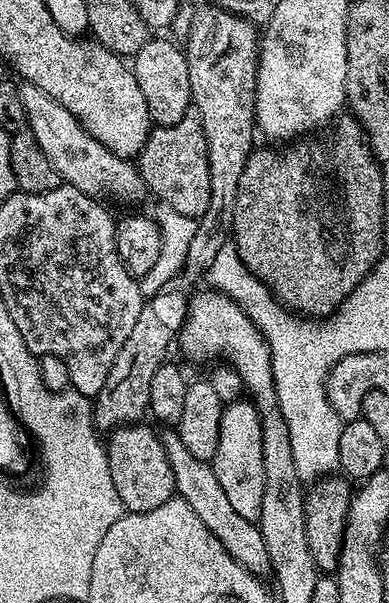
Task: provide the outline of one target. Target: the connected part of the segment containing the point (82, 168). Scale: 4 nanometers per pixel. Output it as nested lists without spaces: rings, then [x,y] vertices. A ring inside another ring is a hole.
[[[21,82],[19,84],[22,105],[25,107],[26,127],[34,133],[38,146],[50,165],[58,169],[61,180],[69,187],[76,187],[82,193],[93,197],[121,199],[124,203],[132,203],[146,194],[144,178],[140,176],[135,162],[115,155],[106,145],[102,145],[86,128],[77,121],[74,113],[66,109],[50,93],[42,93],[38,85]]]

